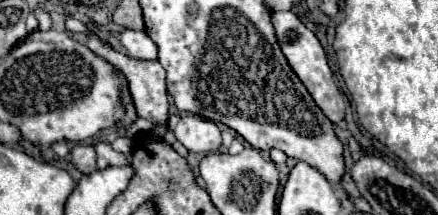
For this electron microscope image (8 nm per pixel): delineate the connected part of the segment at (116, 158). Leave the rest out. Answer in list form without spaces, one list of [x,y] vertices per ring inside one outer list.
[[[98,143],[96,153],[98,153],[98,169],[110,167],[110,165],[128,165],[130,163],[130,157],[114,151],[110,143]]]

